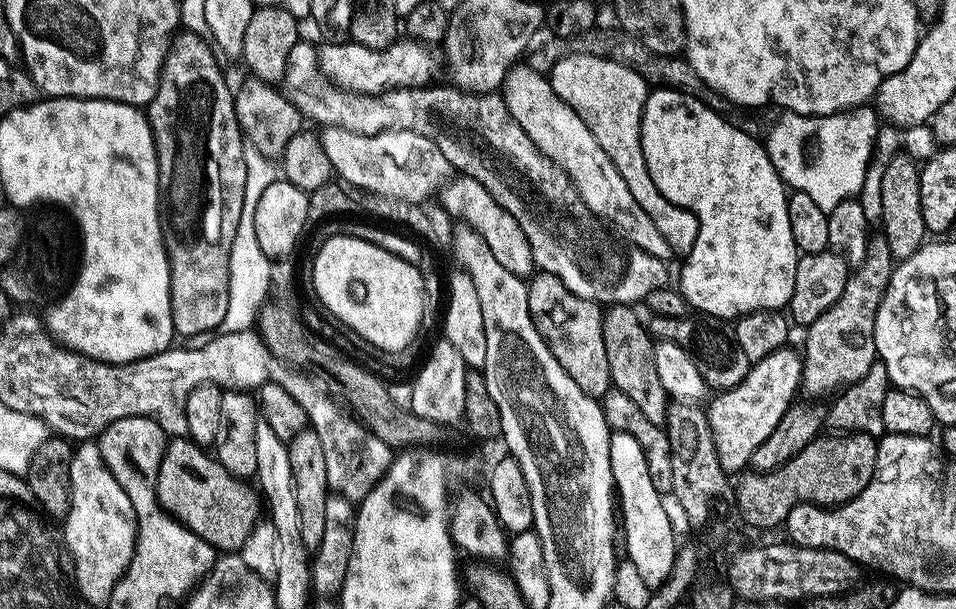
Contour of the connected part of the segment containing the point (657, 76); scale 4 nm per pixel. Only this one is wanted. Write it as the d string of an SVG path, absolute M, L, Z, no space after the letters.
M597 26L588 31L583 31L580 35L571 37L549 37L548 41L542 43L536 50L534 48L529 53L528 65L532 69L546 74L562 58L569 57L571 53L592 54L594 57L604 57L607 60L618 62L620 65L633 69L651 87L678 89L681 92L690 93L693 96L706 100L716 111L724 110L726 106L724 97L718 95L716 91L709 90L709 87L695 73L694 68L690 66L685 57L654 54L652 50L642 45L642 42L638 42L629 32L618 26L611 27L603 28L603 26Z

